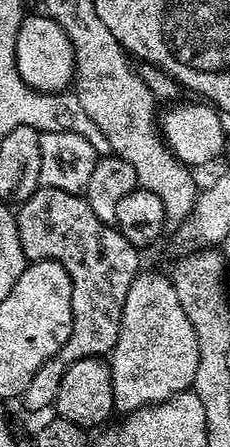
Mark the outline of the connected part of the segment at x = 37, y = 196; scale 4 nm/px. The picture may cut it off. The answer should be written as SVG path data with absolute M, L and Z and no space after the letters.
M42 186L21 203L17 210L21 248L31 262L56 262L69 272L71 281L71 307L73 320L69 340L37 372L23 389L21 403L27 410L48 410L55 404L61 376L77 360L110 355L121 332L121 312L129 284L140 273L140 251L114 225L97 220L86 197L61 191L60 188Z

